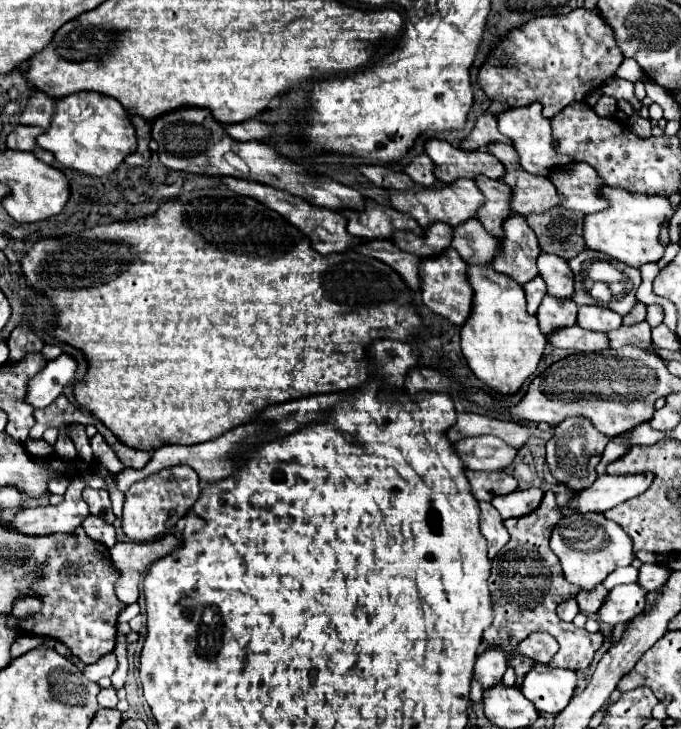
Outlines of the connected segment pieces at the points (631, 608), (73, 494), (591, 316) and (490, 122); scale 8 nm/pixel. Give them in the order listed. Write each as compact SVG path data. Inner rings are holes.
M617 585L609 591L607 601L599 609L597 617L609 625L627 623L645 609L645 597L647 589L641 589L641 585Z
M73 479L67 487L65 501L59 505L23 509L11 519L15 531L27 535L51 535L51 533L73 533L89 515L89 507L81 497L81 481Z
M579 307L577 325L589 331L609 331L621 327L621 315L607 307Z
M483 113L479 115L471 135L463 141L463 149L465 151L485 151L487 145L491 143L509 143L509 139L499 133L497 117L491 113Z

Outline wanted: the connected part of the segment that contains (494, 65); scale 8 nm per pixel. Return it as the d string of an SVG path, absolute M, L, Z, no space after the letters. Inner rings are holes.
M575 9L567 15L547 15L513 29L479 69L479 85L489 99L507 107L541 103L543 115L551 119L571 103L583 101L593 89L615 75L623 61L613 31L597 11Z

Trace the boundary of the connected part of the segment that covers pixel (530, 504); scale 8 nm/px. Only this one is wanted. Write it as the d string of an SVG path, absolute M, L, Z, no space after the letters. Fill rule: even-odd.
M527 489L527 491L515 491L503 497L495 497L491 503L493 507L501 513L503 519L511 519L511 517L525 517L529 513L533 513L533 509L539 507L541 497L545 495L543 489Z

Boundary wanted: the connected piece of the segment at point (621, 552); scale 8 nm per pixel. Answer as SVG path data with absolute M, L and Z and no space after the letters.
M589 513L589 519L571 521L569 527L563 527L559 523L553 529L551 549L563 565L565 579L583 589L595 589L597 585L601 585L605 581L605 577L611 571L615 571L617 567L623 567L623 565L631 565L635 559L631 537L617 523L613 523L609 519L605 523L605 517L601 513Z

